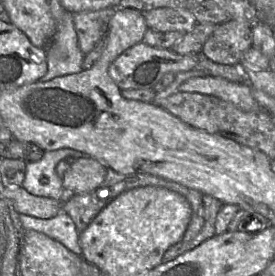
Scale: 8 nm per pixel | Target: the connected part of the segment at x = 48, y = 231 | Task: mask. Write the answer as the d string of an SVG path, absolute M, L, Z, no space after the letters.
M62 209L53 218L37 218L20 214L24 230L35 230L59 241L72 252L82 256L79 232L72 218Z

